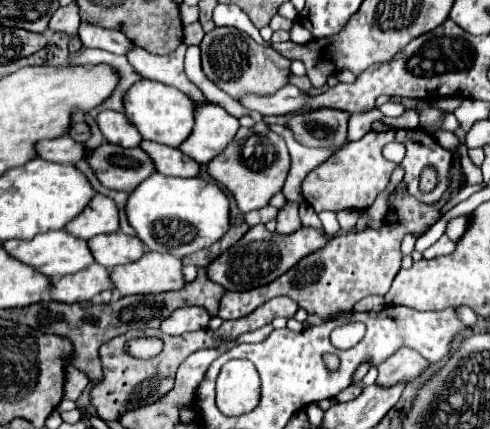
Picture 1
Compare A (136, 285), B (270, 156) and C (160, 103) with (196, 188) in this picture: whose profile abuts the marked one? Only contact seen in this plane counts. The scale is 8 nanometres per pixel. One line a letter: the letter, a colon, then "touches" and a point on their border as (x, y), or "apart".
A: touches (166, 253)
B: touches (218, 184)
C: apart

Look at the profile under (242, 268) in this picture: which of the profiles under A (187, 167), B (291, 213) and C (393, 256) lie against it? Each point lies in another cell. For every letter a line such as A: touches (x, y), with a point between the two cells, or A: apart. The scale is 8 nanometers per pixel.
A: apart
B: touches (288, 233)
C: touches (282, 274)

